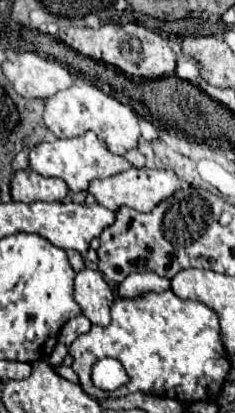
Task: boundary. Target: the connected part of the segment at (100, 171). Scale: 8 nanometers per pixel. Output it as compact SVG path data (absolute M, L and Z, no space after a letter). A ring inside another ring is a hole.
M87 131L79 137L71 137L71 139L55 139L51 143L43 141L39 145L35 145L29 151L29 165L33 171L37 171L43 177L59 177L67 183L67 187L71 191L87 191L89 181L91 179L99 179L99 177L111 177L117 175L121 171L127 171L131 165L125 157L111 153L95 133Z

